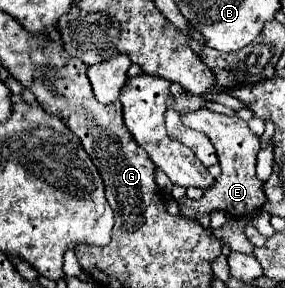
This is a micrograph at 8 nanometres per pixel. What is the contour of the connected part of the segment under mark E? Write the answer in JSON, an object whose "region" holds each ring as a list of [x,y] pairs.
{"region":[[[205,108],[183,114],[183,124],[195,130],[201,130],[209,136],[211,144],[217,150],[217,158],[221,164],[221,176],[217,178],[215,186],[205,190],[201,200],[179,200],[179,206],[187,218],[197,218],[197,214],[211,214],[215,210],[227,212],[229,216],[251,216],[255,210],[259,210],[265,204],[265,192],[263,184],[255,174],[257,164],[257,152],[259,152],[259,138],[249,130],[247,122],[237,116],[223,116],[217,112],[209,112]]]}

